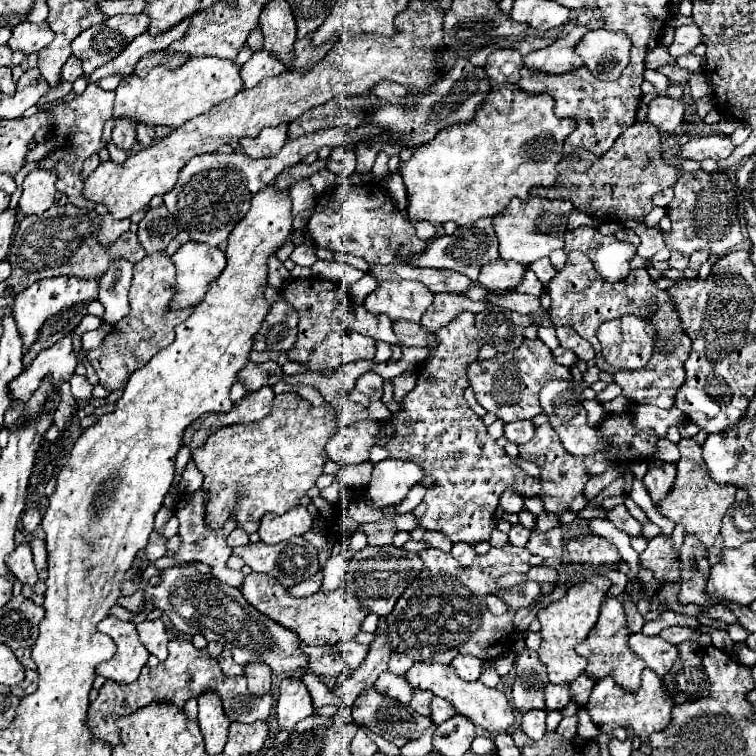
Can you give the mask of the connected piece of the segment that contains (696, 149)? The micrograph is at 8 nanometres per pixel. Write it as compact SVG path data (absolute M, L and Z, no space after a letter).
M696 135L692 137L676 155L678 157L688 157L688 159L726 159L732 155L732 151L736 149L736 145L732 143L732 135Z

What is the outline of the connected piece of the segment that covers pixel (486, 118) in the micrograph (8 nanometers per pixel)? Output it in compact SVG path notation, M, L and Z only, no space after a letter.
M512 83L494 85L470 123L456 123L450 129L440 131L430 143L416 149L408 161L400 161L398 169L408 191L410 219L426 219L430 223L456 221L458 225L472 225L482 217L498 215L512 197L528 199L532 185L554 185L558 177L554 165L562 159L562 145L572 129L572 119L558 119L554 115L554 101L548 93L522 93L520 87Z

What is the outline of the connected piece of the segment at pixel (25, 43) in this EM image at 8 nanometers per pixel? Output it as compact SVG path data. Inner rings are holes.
M44 21L44 23L20 23L12 29L12 37L8 41L8 47L10 49L20 49L24 55L30 55L30 53L36 53L44 47L48 47L48 43L54 39L52 31L50 31L50 25Z

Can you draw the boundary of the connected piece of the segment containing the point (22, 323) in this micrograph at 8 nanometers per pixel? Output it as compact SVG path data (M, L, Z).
M52 277L52 279L42 279L34 285L30 285L28 289L24 289L22 293L16 295L14 305L12 305L12 315L16 315L16 325L18 331L22 335L24 341L24 349L28 349L38 335L38 329L42 327L42 323L62 311L64 307L76 305L76 303L86 303L86 301L94 301L98 299L98 287L100 287L100 279L78 279L78 277Z

